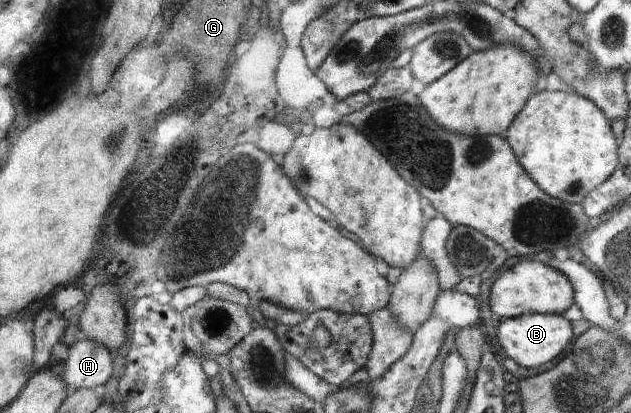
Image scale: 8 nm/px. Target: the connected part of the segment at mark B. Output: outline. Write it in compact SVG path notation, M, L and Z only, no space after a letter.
M525 314L501 321L497 329L497 341L505 353L527 369L537 369L553 361L573 339L571 323L562 314Z

